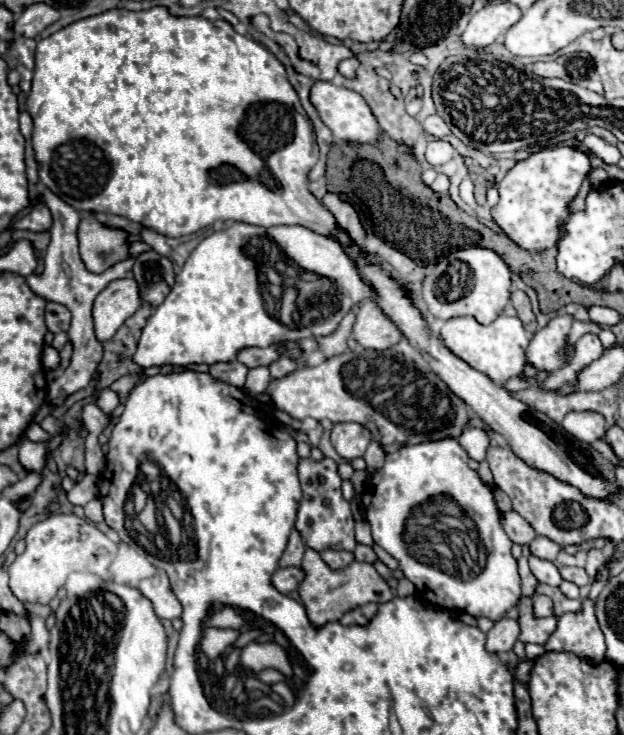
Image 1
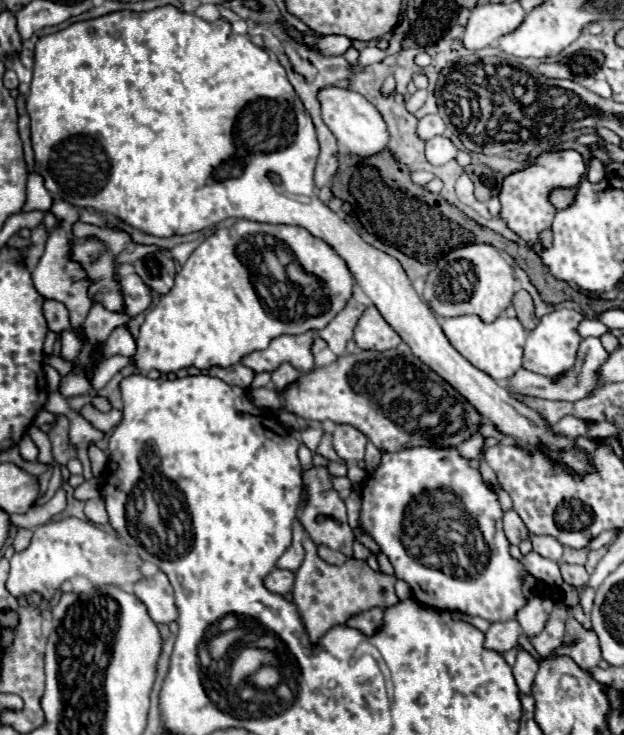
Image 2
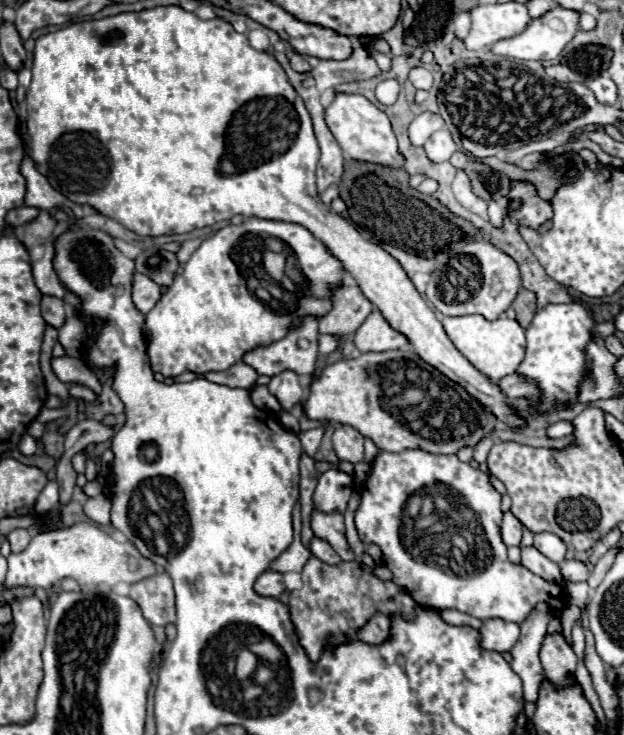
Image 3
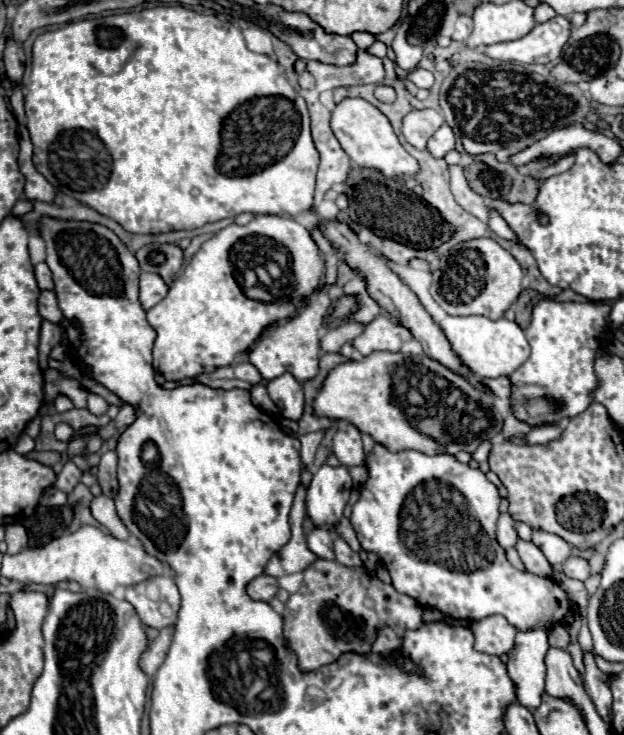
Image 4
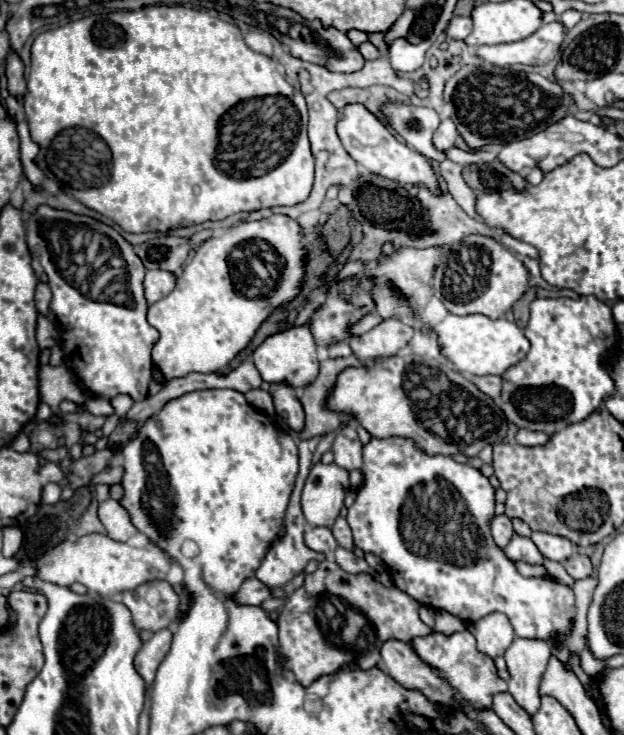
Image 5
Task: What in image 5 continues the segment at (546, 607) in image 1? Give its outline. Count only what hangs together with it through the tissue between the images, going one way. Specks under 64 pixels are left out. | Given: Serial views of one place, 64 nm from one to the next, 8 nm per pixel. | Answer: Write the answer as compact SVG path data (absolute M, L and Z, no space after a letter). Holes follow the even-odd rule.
M516 638L504 654L508 670L512 674L508 682L508 692L530 716L534 716L540 708L538 686L550 658L550 650L552 644L544 644L544 640Z

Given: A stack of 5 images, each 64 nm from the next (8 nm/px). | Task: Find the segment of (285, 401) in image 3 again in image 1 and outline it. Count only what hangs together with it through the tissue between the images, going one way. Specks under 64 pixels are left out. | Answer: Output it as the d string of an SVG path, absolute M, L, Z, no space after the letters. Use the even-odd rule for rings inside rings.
M280 358L278 362L274 362L274 364L270 366L270 374L272 374L274 380L278 380L278 378L284 378L284 376L292 374L296 368L298 368L296 362L292 362L292 360L288 360L288 358Z

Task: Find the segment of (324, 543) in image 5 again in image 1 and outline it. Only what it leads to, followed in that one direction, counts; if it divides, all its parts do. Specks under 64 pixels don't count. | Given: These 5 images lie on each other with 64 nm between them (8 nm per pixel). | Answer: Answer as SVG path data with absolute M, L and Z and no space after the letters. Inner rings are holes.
M322 550L320 556L330 568L336 568L336 570L346 568L350 562L354 562L352 552L344 552L344 550Z

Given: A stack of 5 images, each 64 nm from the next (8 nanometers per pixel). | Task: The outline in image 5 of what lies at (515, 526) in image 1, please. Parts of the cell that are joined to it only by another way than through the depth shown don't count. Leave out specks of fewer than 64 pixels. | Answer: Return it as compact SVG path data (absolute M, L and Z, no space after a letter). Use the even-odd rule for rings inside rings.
M494 516L490 530L492 530L494 542L496 542L500 548L504 548L504 544L508 544L508 536L512 536L512 532L514 532L512 522L510 522L508 516Z

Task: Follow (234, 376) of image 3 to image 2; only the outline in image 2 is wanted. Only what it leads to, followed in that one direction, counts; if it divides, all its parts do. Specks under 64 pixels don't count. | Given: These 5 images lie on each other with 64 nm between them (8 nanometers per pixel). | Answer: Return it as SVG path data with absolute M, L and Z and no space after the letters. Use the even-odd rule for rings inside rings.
M234 364L230 368L210 368L208 376L212 378L220 378L222 382L230 384L230 386L240 386L240 388L248 388L256 376L256 372L252 372L248 366L244 364Z

